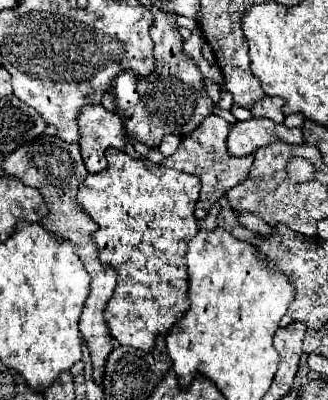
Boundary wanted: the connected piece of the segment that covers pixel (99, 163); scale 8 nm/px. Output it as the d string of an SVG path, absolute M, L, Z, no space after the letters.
M103 106L83 108L77 116L77 124L81 134L81 154L91 174L105 168L105 150L109 146L125 150L127 132L123 120L117 114L107 112Z

